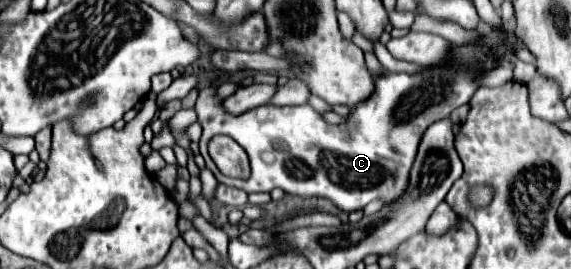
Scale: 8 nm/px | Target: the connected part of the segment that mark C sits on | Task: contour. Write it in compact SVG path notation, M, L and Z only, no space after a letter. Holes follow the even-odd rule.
M497 27L489 31L487 35L481 35L477 43L471 45L451 45L449 55L443 63L433 65L433 67L423 67L419 73L409 75L409 73L393 73L385 71L381 75L375 75L375 89L371 97L365 101L357 103L347 121L341 125L329 125L323 121L323 117L311 107L311 105L301 105L301 107L267 107L261 105L259 109L251 109L251 113L243 113L239 117L227 117L223 109L219 109L221 99L215 95L215 87L209 86L199 91L199 99L195 103L195 111L199 115L199 123L203 127L201 135L201 155L207 163L207 167L213 171L219 183L247 189L247 193L257 193L257 191L273 191L275 187L283 189L289 195L299 195L299 197L323 197L329 199L337 209L345 213L353 213L363 209L369 201L381 199L383 205L395 203L403 197L409 185L409 175L411 167L417 155L417 147L421 141L421 135L425 129L439 119L449 117L449 113L473 97L473 93L479 87L479 77L485 71L491 71L499 65L509 65L515 59L517 49L521 49L521 41L515 35L513 27ZM213 135L229 135L233 137L249 155L251 161L251 177L247 181L241 179L229 179L225 177L213 159L207 153L207 143Z

